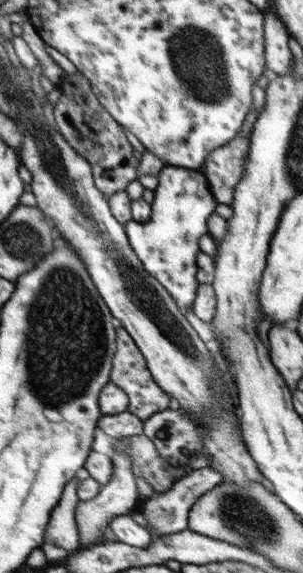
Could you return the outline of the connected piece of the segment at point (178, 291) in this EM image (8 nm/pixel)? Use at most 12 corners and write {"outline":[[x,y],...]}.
{"outline":[[167,166],[131,249],[183,315],[218,203],[201,170]]}

